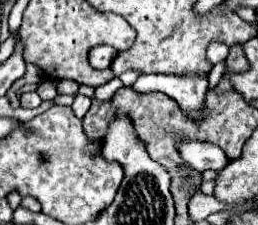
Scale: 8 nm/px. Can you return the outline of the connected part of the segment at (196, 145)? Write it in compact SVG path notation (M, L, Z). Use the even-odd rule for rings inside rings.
M178 140L178 154L186 164L190 164L194 170L222 170L228 164L226 154L214 146L206 144L202 140Z

